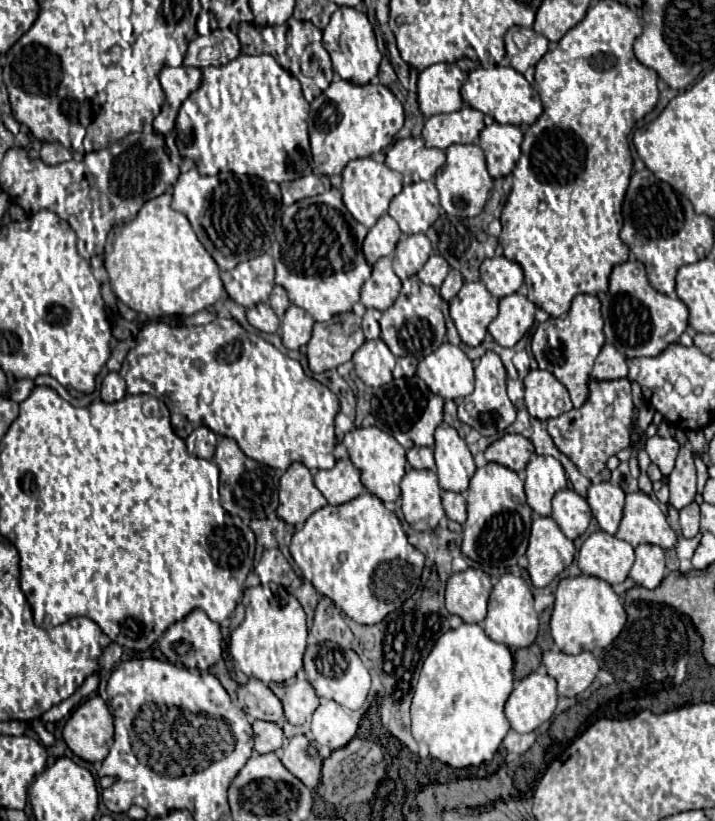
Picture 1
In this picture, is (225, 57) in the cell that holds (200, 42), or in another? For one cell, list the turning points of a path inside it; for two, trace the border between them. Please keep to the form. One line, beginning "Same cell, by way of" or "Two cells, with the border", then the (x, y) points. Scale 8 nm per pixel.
Same cell, by way of (219, 45)

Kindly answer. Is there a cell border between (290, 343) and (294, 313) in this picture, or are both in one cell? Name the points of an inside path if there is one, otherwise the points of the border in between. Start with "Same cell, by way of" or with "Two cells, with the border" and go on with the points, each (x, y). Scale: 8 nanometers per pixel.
Same cell, by way of (297, 333)

